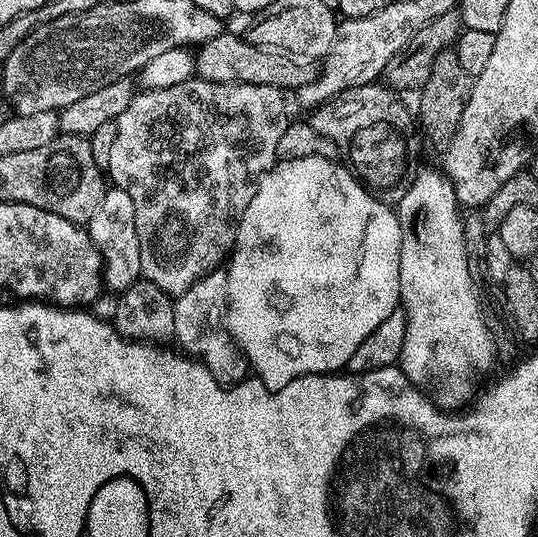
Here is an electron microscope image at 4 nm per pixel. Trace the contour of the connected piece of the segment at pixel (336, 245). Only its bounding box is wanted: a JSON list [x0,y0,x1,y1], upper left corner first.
[226,156,402,392]

